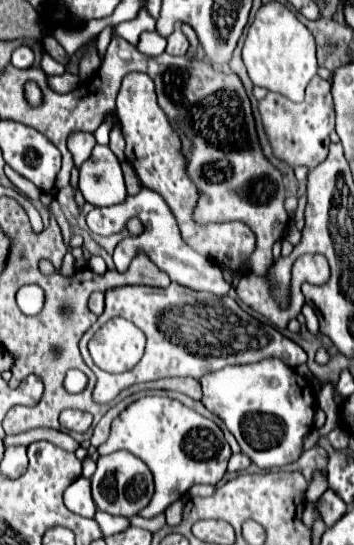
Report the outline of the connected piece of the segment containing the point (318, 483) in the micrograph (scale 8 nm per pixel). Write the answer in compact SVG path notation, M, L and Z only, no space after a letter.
M315 474L313 482L311 482L311 484L309 484L309 488L307 488L307 501L313 504L313 506L316 506L317 498L319 498L319 496L321 496L325 490L327 490L327 480L325 480L325 476Z

